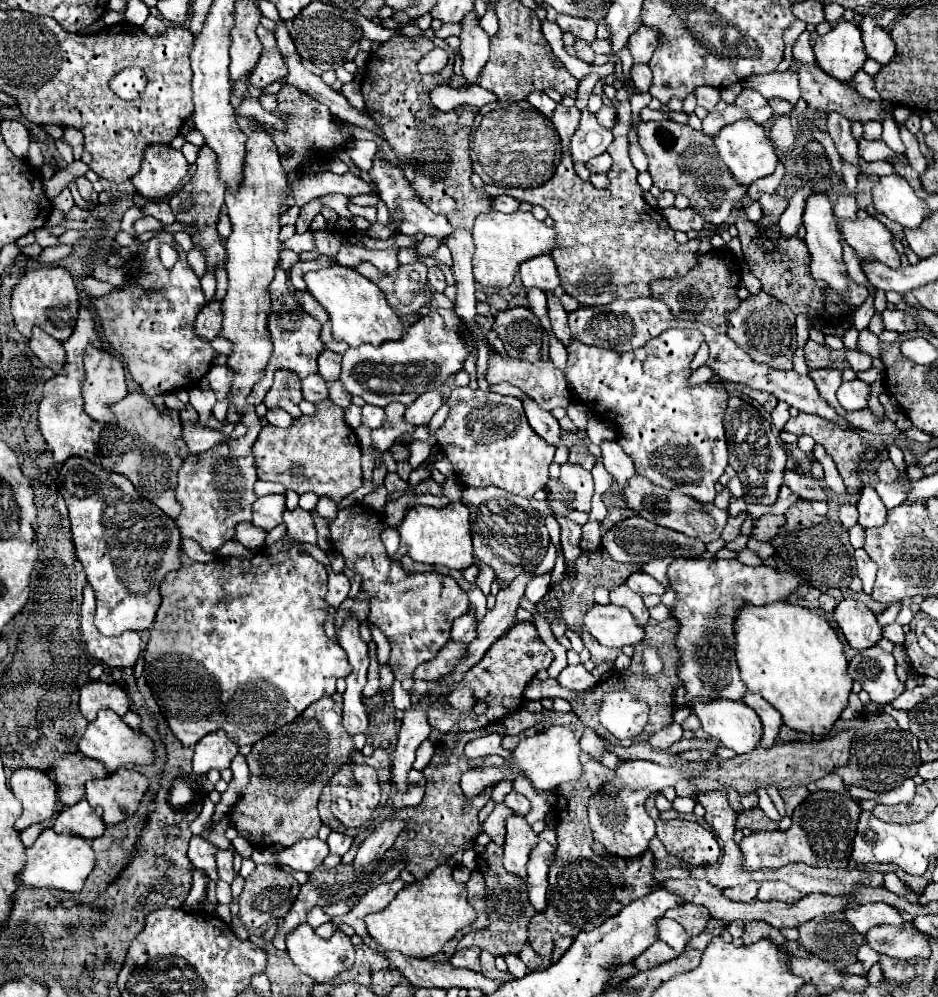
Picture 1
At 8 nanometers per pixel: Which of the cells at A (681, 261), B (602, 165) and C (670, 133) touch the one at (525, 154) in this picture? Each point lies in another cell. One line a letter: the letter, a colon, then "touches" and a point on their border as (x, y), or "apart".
A: touches (548, 177)
B: apart
C: apart

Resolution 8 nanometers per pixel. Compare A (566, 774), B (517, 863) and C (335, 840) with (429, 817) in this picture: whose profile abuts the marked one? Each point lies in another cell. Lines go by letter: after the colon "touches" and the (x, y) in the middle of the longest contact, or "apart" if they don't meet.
A: touches (461, 786)
B: apart
C: apart

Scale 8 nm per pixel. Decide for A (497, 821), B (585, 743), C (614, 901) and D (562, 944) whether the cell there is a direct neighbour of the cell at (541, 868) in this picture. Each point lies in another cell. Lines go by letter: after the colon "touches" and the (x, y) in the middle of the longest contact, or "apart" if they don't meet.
A: apart
B: apart
C: touches (546, 891)
D: apart

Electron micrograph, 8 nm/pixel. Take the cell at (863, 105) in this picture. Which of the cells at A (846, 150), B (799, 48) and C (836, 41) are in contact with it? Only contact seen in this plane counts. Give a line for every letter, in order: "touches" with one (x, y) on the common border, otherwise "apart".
A: touches (840, 114)
B: touches (806, 64)
C: touches (829, 74)

